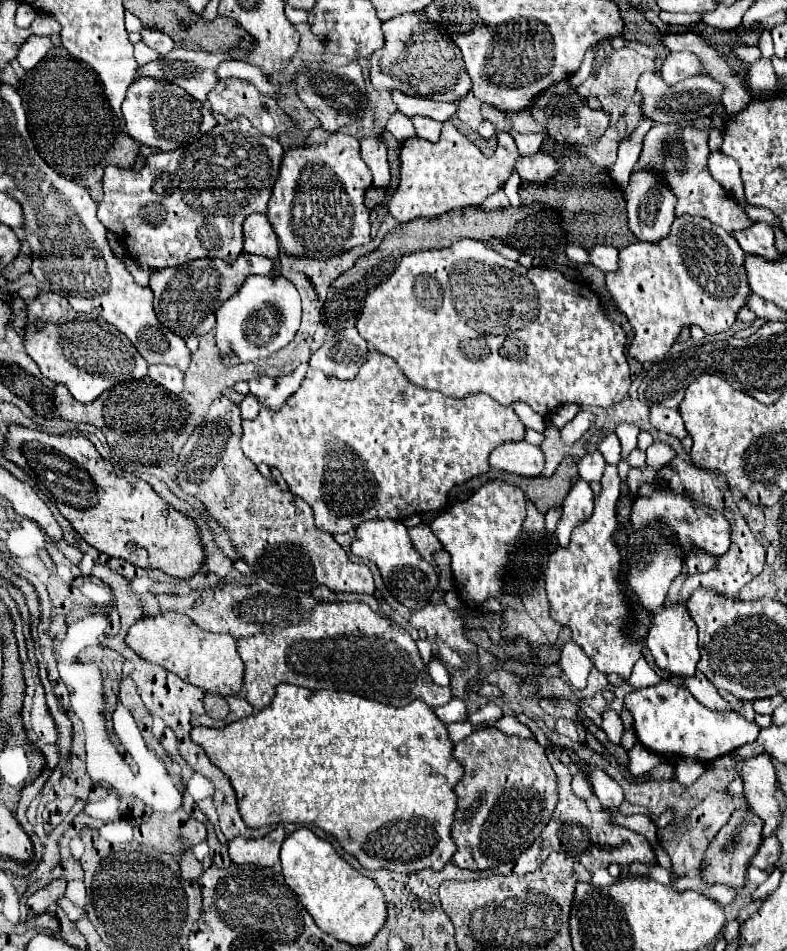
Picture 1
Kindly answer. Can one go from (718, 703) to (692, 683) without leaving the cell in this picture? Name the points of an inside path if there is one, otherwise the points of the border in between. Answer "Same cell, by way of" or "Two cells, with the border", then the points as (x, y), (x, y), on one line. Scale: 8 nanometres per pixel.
Same cell, by way of (706, 693)

